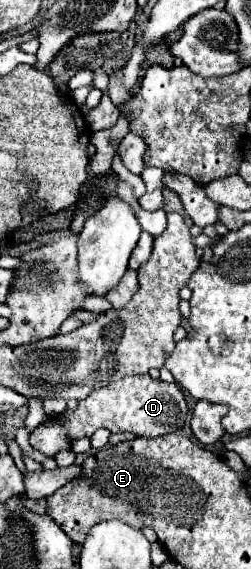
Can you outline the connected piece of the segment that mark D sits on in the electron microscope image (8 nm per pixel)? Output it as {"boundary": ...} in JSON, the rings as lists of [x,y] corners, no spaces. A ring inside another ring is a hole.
{"boundary":[[[149,374],[127,376],[123,380],[111,382],[105,388],[93,390],[85,400],[79,402],[75,412],[67,410],[61,416],[51,418],[35,432],[31,432],[31,446],[47,456],[55,456],[59,450],[69,450],[71,442],[83,436],[93,436],[95,430],[107,428],[113,434],[131,432],[135,436],[163,436],[171,434],[185,424],[187,402],[177,384],[167,384],[163,380],[153,380]]]}

